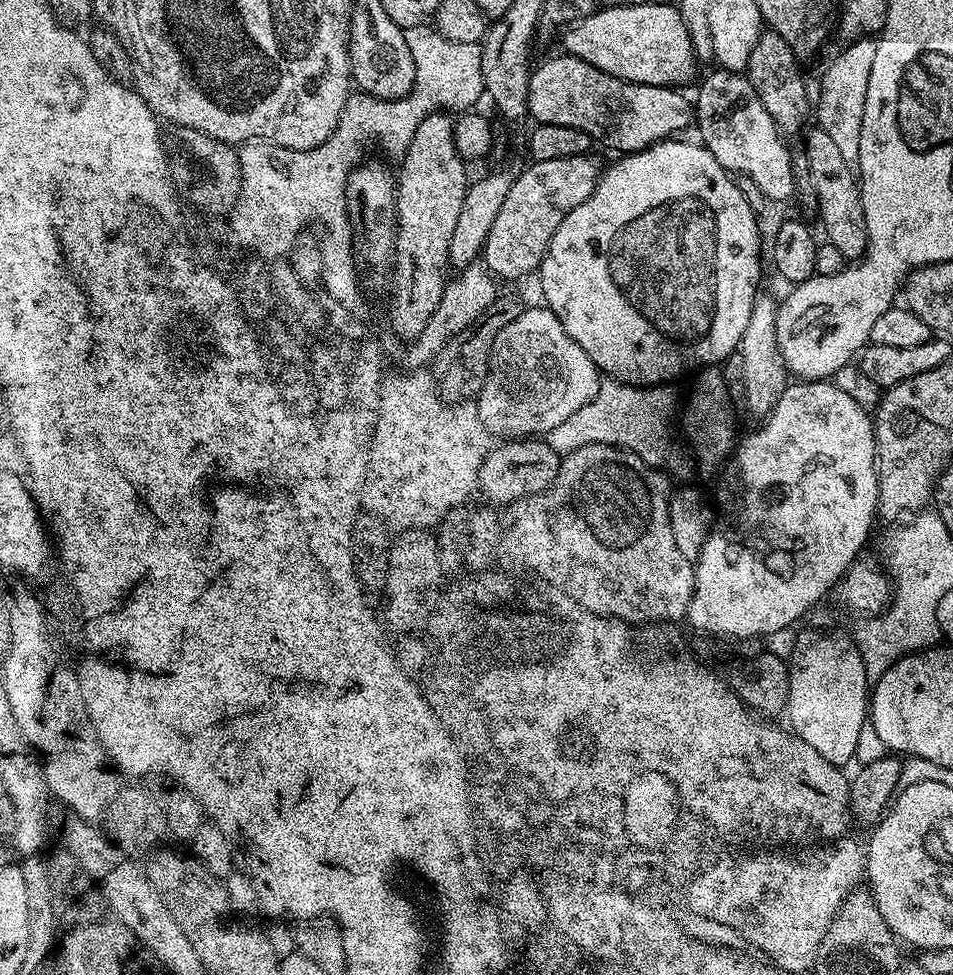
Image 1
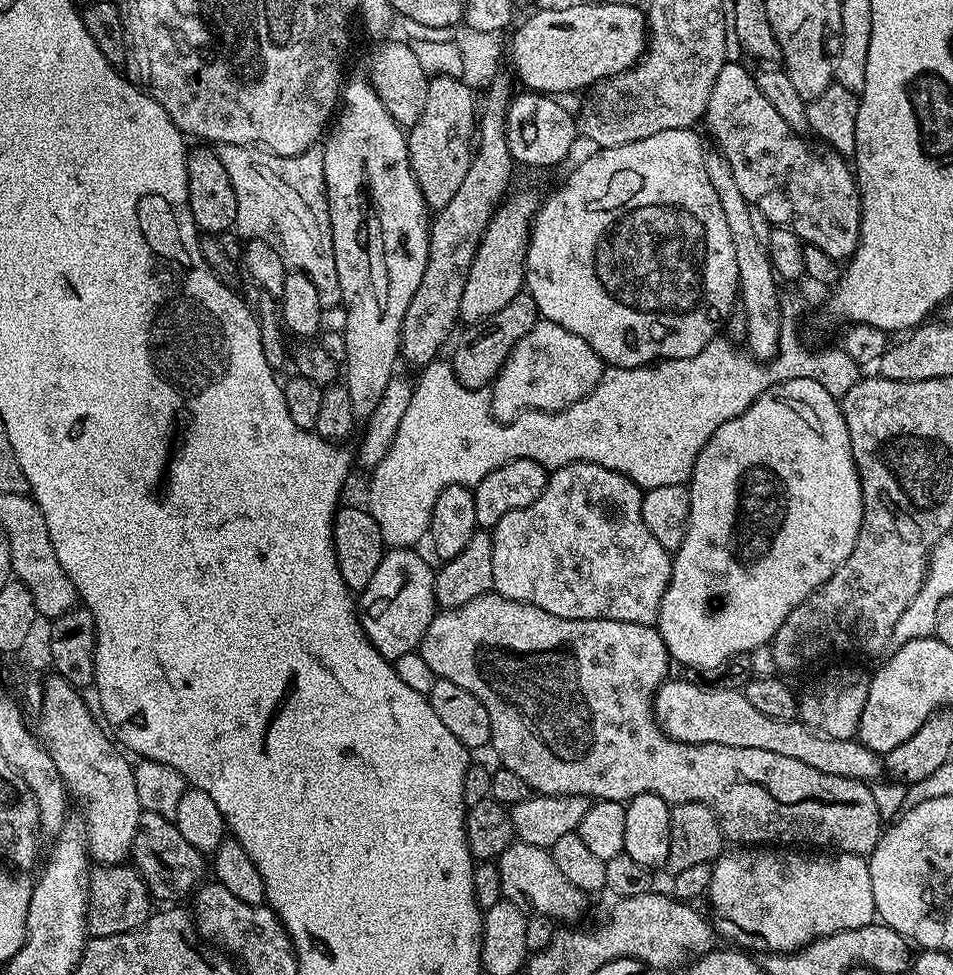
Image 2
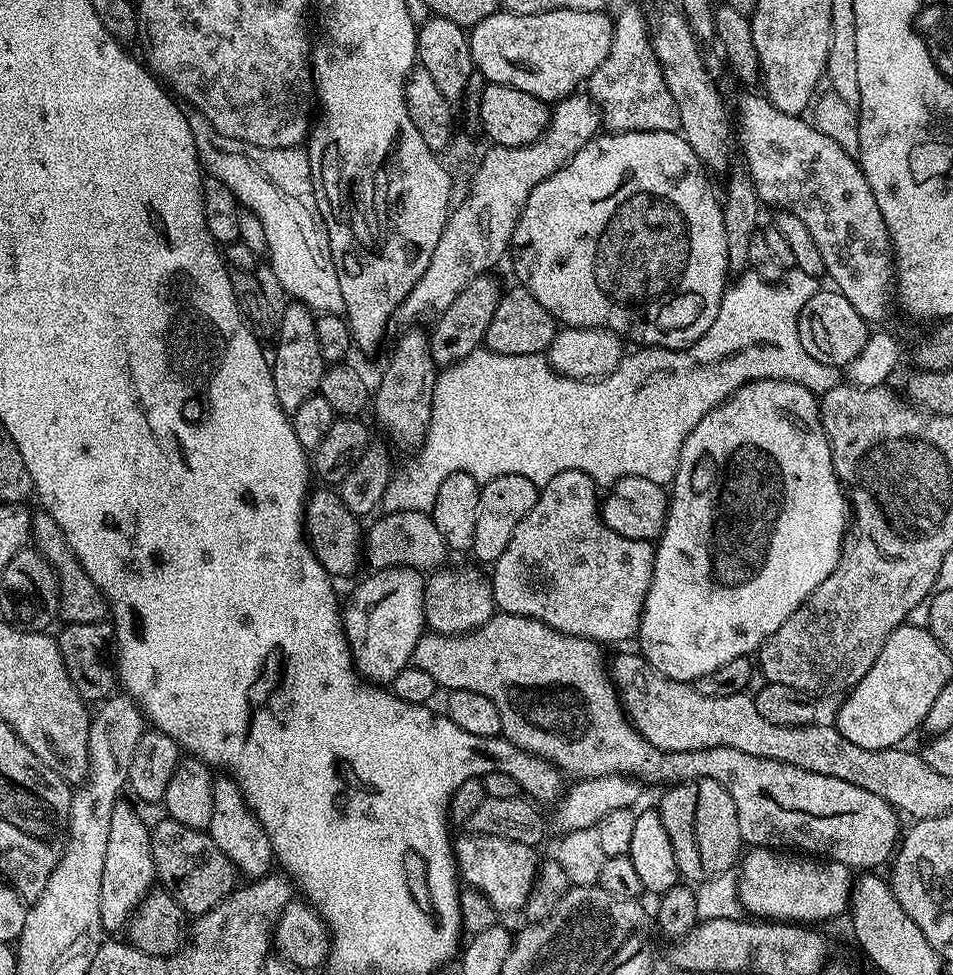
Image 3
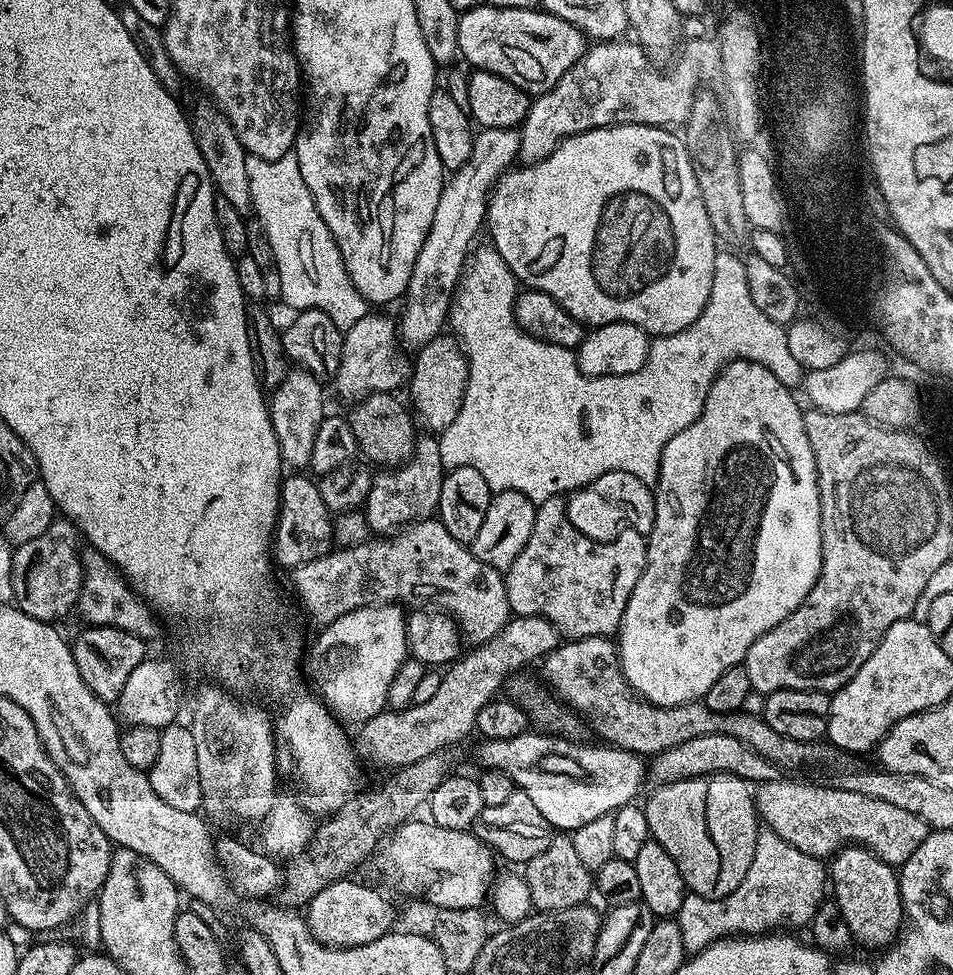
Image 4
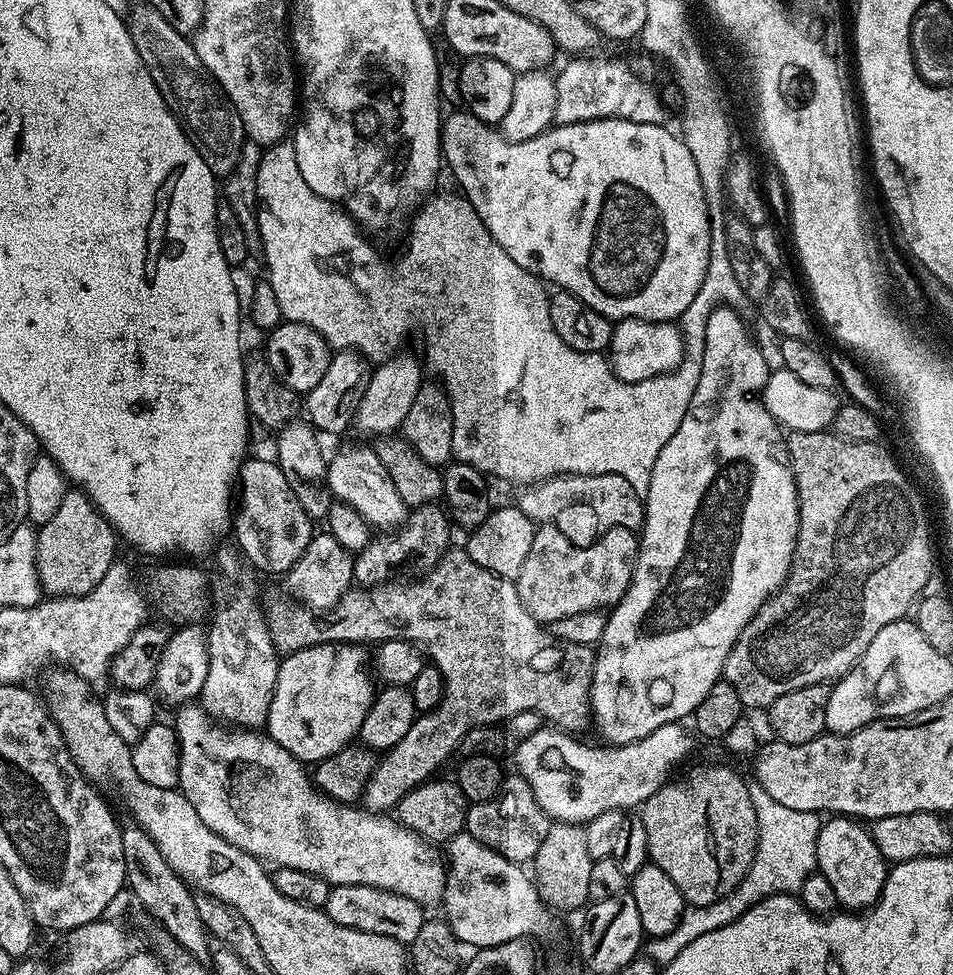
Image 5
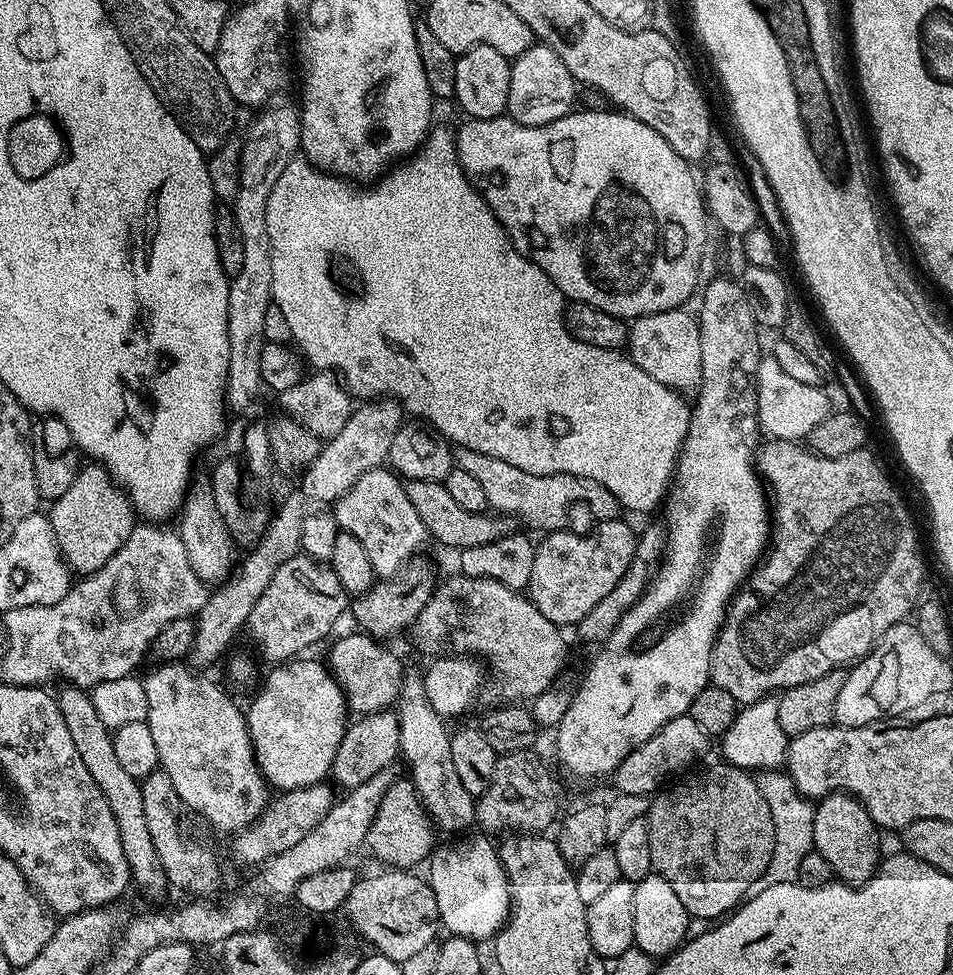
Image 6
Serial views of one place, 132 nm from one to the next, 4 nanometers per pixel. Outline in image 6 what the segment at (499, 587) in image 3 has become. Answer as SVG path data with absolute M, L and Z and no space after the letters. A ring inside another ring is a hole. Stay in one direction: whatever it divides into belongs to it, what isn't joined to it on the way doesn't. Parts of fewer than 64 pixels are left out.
M624 518L602 520L587 534L578 532L547 533L541 544L535 545L534 566L526 595L551 624L579 625L580 620L618 586L622 574L636 557L637 533L632 533Z

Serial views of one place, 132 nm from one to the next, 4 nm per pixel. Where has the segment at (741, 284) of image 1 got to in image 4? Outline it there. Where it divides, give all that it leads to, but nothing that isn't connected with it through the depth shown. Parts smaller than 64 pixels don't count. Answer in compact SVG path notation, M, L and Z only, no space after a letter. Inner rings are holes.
M614 123L607 128L586 130L565 138L542 162L513 167L500 177L488 198L486 232L492 235L491 247L496 248L498 254L502 254L506 266L510 266L517 281L525 289L550 294L550 298L554 298L558 306L562 306L562 310L578 318L585 326L630 322L647 332L649 337L669 336L689 328L698 318L698 314L702 314L706 302L710 299L718 239L710 224L709 215L706 214L705 203L702 202L702 192L694 176L688 148L683 139L667 127Z

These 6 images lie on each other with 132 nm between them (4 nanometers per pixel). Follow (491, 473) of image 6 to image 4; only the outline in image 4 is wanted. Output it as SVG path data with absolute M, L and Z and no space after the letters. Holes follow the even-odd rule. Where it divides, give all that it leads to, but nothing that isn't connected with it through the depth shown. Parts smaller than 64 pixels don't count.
M602 474L602 478L594 478L594 482L590 482L584 488L577 488L567 497L566 503L568 517L574 530L586 534L586 538L591 540L607 542L628 533L647 534L654 526L656 497L653 489L646 482L642 482L642 478L634 478L634 474Z

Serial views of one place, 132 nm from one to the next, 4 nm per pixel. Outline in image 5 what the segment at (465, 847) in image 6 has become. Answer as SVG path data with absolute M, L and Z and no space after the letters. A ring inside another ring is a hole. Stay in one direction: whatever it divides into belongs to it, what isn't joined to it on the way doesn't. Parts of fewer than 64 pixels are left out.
M467 832L460 833L447 845L446 871L447 882L444 887L442 901L445 919L452 928L457 941L464 946L470 945L474 950L489 948L490 946L504 945L506 942L529 938L540 941L560 950L568 942L566 926L559 913L551 909L537 892L533 877L521 865L502 858L496 851L482 846L477 839Z

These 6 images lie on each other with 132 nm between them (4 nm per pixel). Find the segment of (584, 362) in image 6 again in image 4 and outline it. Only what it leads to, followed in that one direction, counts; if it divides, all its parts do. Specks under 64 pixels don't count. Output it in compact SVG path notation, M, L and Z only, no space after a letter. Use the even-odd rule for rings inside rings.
M252 158L248 161L248 173L250 174L249 194L252 199L252 212L255 219L264 228L266 238L270 238L273 258L276 259L276 268L281 278L279 299L288 303L292 310L305 308L322 310L342 330L354 326L354 322L358 322L358 318L369 315L370 305L367 300L362 298L362 294L358 294L358 290L346 270L344 259L340 257L336 239L330 234L326 222L322 222L322 214L318 214L318 206L314 202L314 198L304 187L302 170L296 168L295 159L258 160ZM491 246L478 248L469 255L464 265L464 272L460 276L459 284L456 285L456 294L452 297L452 307L448 309L447 319L450 328L452 324L453 329L451 328L451 331L459 340L460 347L464 349L464 356L468 360L470 369L470 382L466 386L466 394L462 402L462 410L458 410L458 418L454 418L454 422L450 422L450 426L446 426L446 430L439 433L438 439L445 469L474 466L474 470L478 470L478 474L482 474L482 478L486 478L486 482L491 486L493 493L518 490L522 494L526 494L526 498L530 498L532 503L538 506L555 496L563 497L565 494L575 492L577 488L584 488L590 482L594 482L594 478L602 478L602 474L607 472L634 474L634 478L642 478L642 482L646 482L649 486L655 485L660 473L662 450L666 446L666 442L670 442L670 438L674 438L674 434L686 430L686 426L690 426L690 422L694 422L700 417L702 406L706 402L706 394L710 394L710 386L716 381L717 374L725 364L729 364L732 360L748 360L751 364L761 364L766 366L766 370L770 370L770 374L774 374L774 378L778 378L778 382L782 382L785 386L799 385L806 375L805 369L800 367L800 363L794 358L794 354L790 354L785 325L768 318L766 314L758 310L758 306L750 298L750 289L746 280L746 266L740 256L739 258L735 256L737 254L735 251L717 251L714 258L714 282L710 290L710 299L706 302L702 314L698 314L698 318L689 328L669 336L655 337L648 345L646 362L641 368L634 370L634 374L587 376L582 374L573 349L554 346L545 340L536 340L529 332L520 329L514 311L518 295L516 275L512 273L510 266L506 266L502 254L498 254L496 248Z

